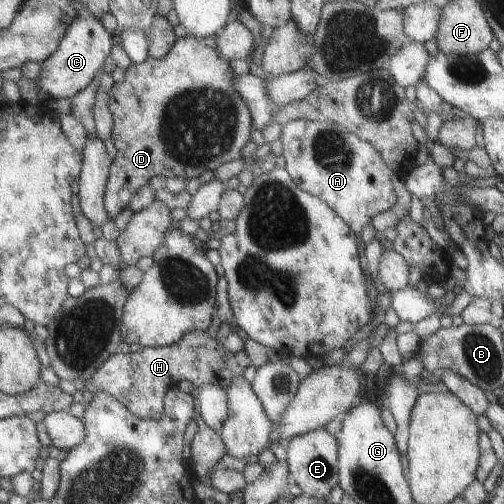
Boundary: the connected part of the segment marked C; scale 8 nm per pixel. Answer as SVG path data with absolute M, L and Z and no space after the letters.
M84 10L82 16L72 24L67 38L58 51L43 63L41 80L36 80L36 86L48 94L48 98L68 98L79 95L88 88L98 72L104 68L108 56L113 53L113 48L118 36L108 32L100 17L94 16L90 11Z

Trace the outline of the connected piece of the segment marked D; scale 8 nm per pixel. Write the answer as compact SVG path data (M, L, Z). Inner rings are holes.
M187 35L187 37L180 37L176 46L172 48L172 52L164 58L158 59L154 57L148 58L146 62L136 64L127 70L127 75L123 82L116 83L110 93L110 106L115 118L115 124L113 130L113 142L117 147L117 155L114 158L112 165L110 184L108 184L108 190L106 191L106 208L112 219L118 218L126 208L130 208L135 196L150 184L154 183L157 177L164 178L185 178L191 180L192 178L200 178L202 174L210 170L216 170L220 168L226 162L232 162L242 158L242 148L252 141L252 128L255 125L255 117L252 114L251 105L244 100L244 96L240 96L240 90L236 88L236 78L239 76L234 75L234 68L230 66L230 61L224 56L220 56L220 42L216 40L217 36L208 38L198 38L198 36Z

